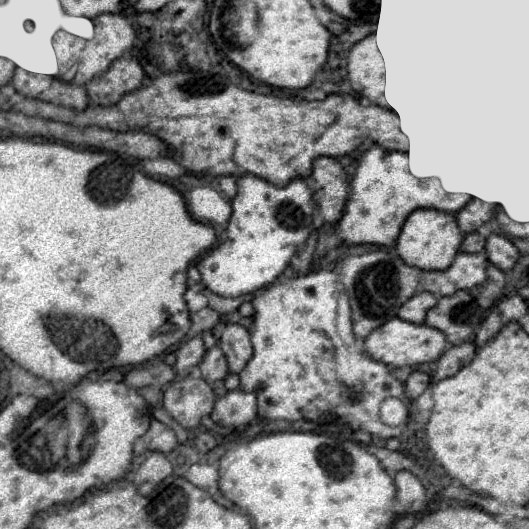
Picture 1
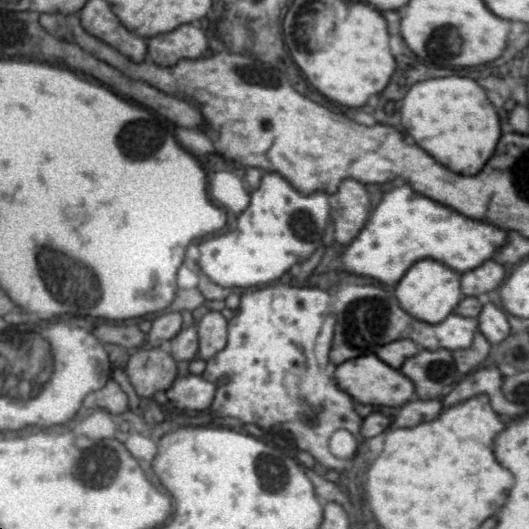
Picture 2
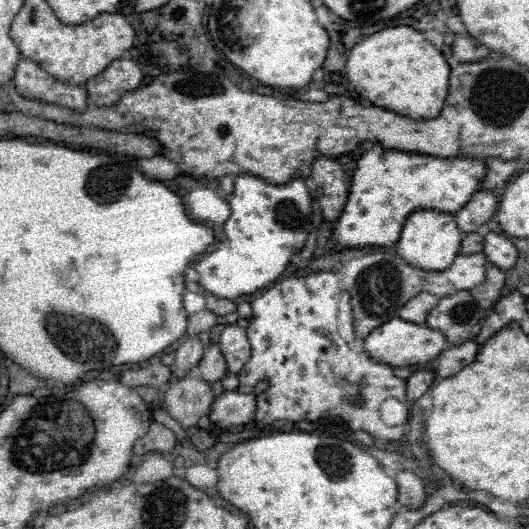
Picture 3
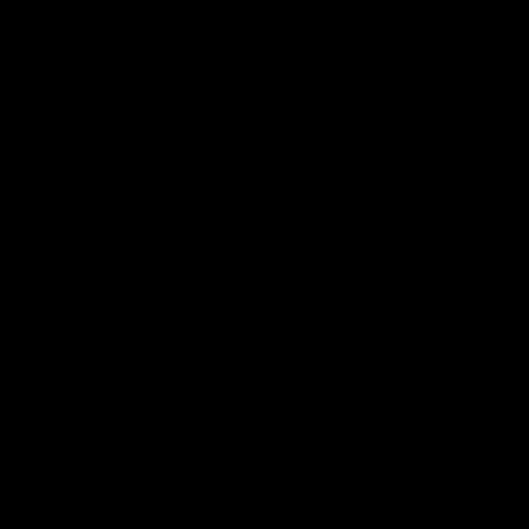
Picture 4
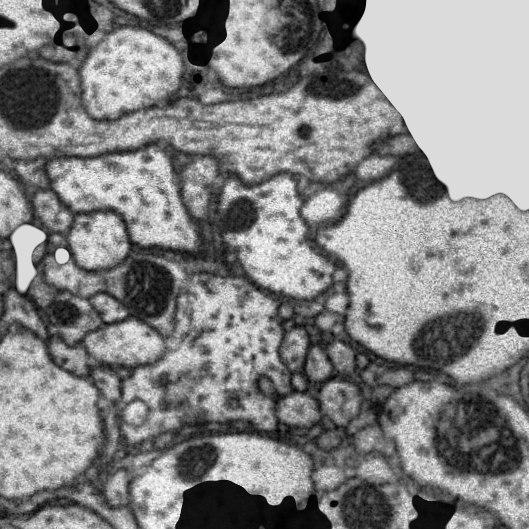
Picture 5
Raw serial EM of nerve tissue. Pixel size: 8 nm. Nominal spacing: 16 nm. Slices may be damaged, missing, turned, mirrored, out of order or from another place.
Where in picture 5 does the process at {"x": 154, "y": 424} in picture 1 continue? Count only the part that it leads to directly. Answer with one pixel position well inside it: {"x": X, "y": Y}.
{"x": 369, "y": 440}

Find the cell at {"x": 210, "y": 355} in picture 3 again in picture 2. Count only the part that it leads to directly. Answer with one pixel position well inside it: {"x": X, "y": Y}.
{"x": 184, "y": 347}

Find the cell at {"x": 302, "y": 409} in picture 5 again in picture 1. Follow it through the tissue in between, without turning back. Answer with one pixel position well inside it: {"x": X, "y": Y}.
{"x": 234, "y": 409}

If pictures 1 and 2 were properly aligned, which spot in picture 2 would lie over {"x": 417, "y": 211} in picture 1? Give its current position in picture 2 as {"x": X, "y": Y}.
{"x": 426, "y": 260}

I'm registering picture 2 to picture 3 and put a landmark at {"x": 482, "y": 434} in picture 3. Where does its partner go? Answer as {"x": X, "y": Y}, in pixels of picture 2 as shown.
{"x": 420, "y": 492}

